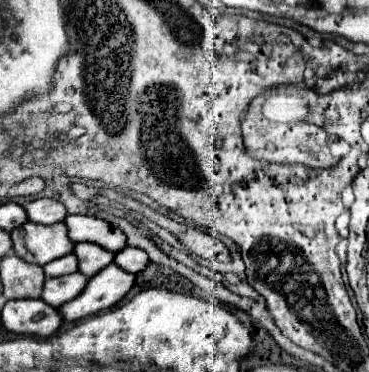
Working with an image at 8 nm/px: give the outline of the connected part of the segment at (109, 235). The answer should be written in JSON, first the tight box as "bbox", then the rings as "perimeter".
{"bbox":[65,215,127,253],"perimeter":[[[69,215],[65,219],[65,225],[69,227],[69,237],[73,243],[89,241],[89,243],[97,243],[113,253],[127,247],[127,237],[123,237],[123,231],[99,217]]]}

